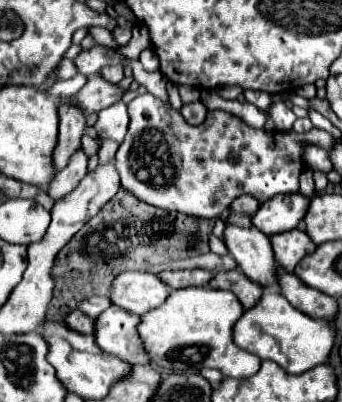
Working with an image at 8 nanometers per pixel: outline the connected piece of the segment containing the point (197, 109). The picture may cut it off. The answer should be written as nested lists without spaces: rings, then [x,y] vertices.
[[[201,100],[184,104],[180,111],[185,120],[192,125],[198,125],[204,122],[208,114],[208,108],[202,104]]]

